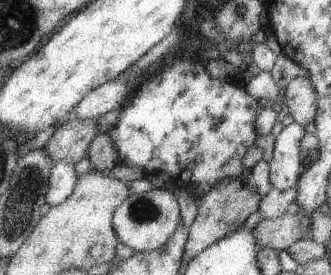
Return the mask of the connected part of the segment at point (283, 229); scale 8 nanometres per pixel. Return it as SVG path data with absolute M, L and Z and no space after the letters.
M285 214L274 219L262 219L254 228L259 248L285 250L291 248L301 238L310 236L312 217L298 214Z

